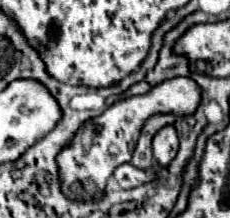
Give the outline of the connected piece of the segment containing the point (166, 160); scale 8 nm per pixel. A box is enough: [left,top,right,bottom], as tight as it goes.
[153,127,179,169]

